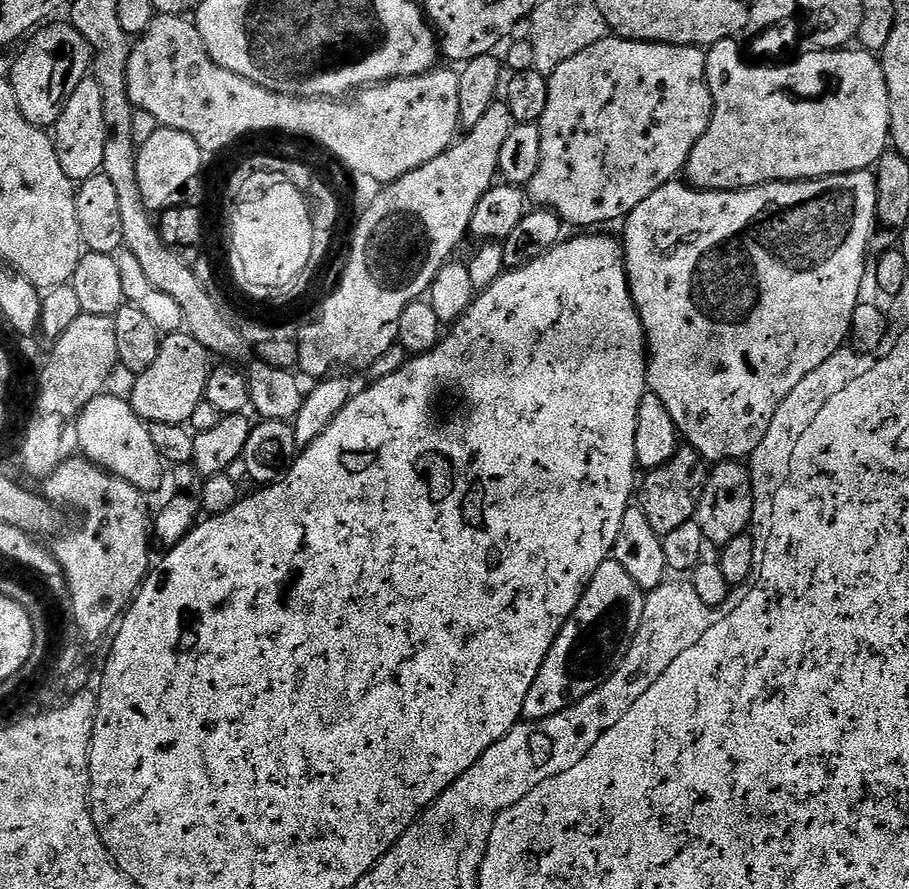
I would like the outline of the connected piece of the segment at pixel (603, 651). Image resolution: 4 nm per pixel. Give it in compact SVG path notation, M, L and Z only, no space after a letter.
M610 558L598 566L574 614L562 626L554 646L550 646L550 654L546 654L530 694L526 694L525 721L545 720L574 706L612 677L638 634L645 595L616 559Z

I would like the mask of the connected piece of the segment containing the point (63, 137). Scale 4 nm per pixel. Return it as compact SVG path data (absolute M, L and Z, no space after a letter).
M94 78L83 80L70 94L70 102L66 102L66 110L62 110L62 118L54 126L54 143L58 162L62 162L62 170L74 182L79 182L98 174L104 167L102 157L106 151L106 114L102 108L102 86Z

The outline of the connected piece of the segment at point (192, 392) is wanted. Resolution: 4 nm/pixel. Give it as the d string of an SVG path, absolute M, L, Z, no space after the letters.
M181 330L165 335L160 341L158 358L154 358L150 370L135 377L136 385L132 388L130 403L141 420L154 424L187 425L192 419L194 410L198 410L204 398L206 382L210 371L210 353Z

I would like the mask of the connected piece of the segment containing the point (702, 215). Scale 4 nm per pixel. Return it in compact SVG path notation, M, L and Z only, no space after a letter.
M871 171L848 172L845 176L823 176L817 180L794 180L791 182L781 182L778 184L760 184L756 188L743 188L737 192L701 192L698 188L693 188L687 182L673 182L662 186L658 190L654 190L654 194L650 194L650 198L646 198L646 202L642 202L642 206L638 206L623 221L624 236L622 235L622 247L624 249L624 265L628 271L628 285L630 286L630 294L632 301L636 304L636 309L640 315L640 320L644 323L644 334L646 337L646 351L648 353L648 383L650 385L651 395L662 398L662 406L666 406L666 410L670 410L670 418L674 418L676 430L686 441L687 447L695 450L698 455L706 462L723 462L725 460L735 460L744 462L755 452L756 447L762 442L762 438L766 438L766 434L770 430L770 426L774 422L774 416L778 413L778 408L782 406L782 402L786 401L787 396L792 390L808 374L817 370L818 366L822 366L831 355L837 350L845 347L846 341L850 336L850 328L852 315L857 304L861 303L860 287L864 284L864 267L869 267L870 256L868 260L868 244L873 243L874 231L872 227L877 227L876 219L876 203L878 202L878 186L876 185L875 175Z

